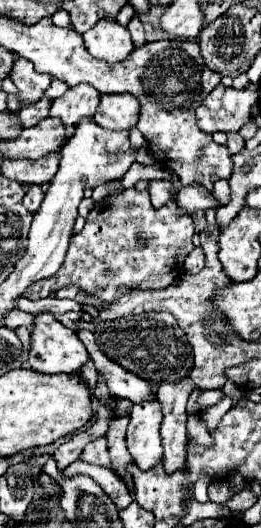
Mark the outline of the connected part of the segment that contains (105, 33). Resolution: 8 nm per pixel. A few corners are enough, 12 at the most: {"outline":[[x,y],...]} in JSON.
{"outline":[[98,20],[82,34],[94,58],[126,60],[134,50],[128,28]]}

